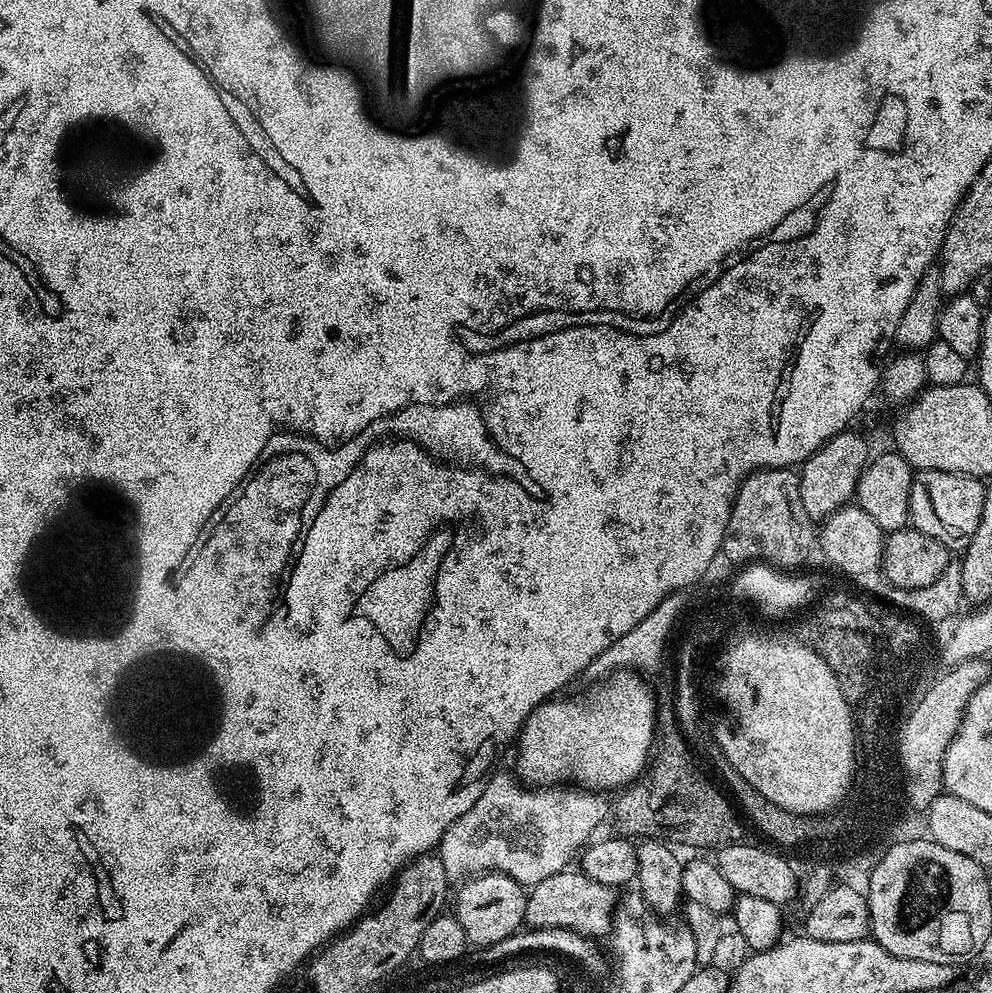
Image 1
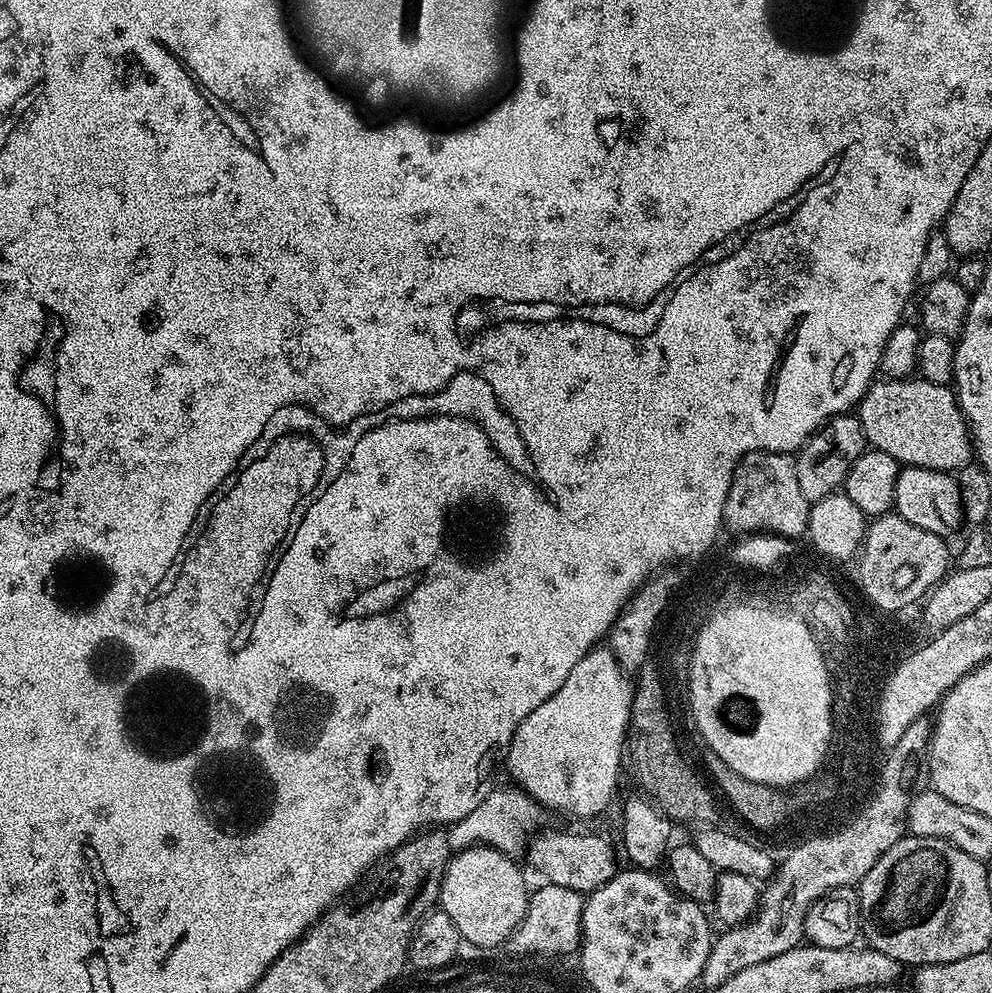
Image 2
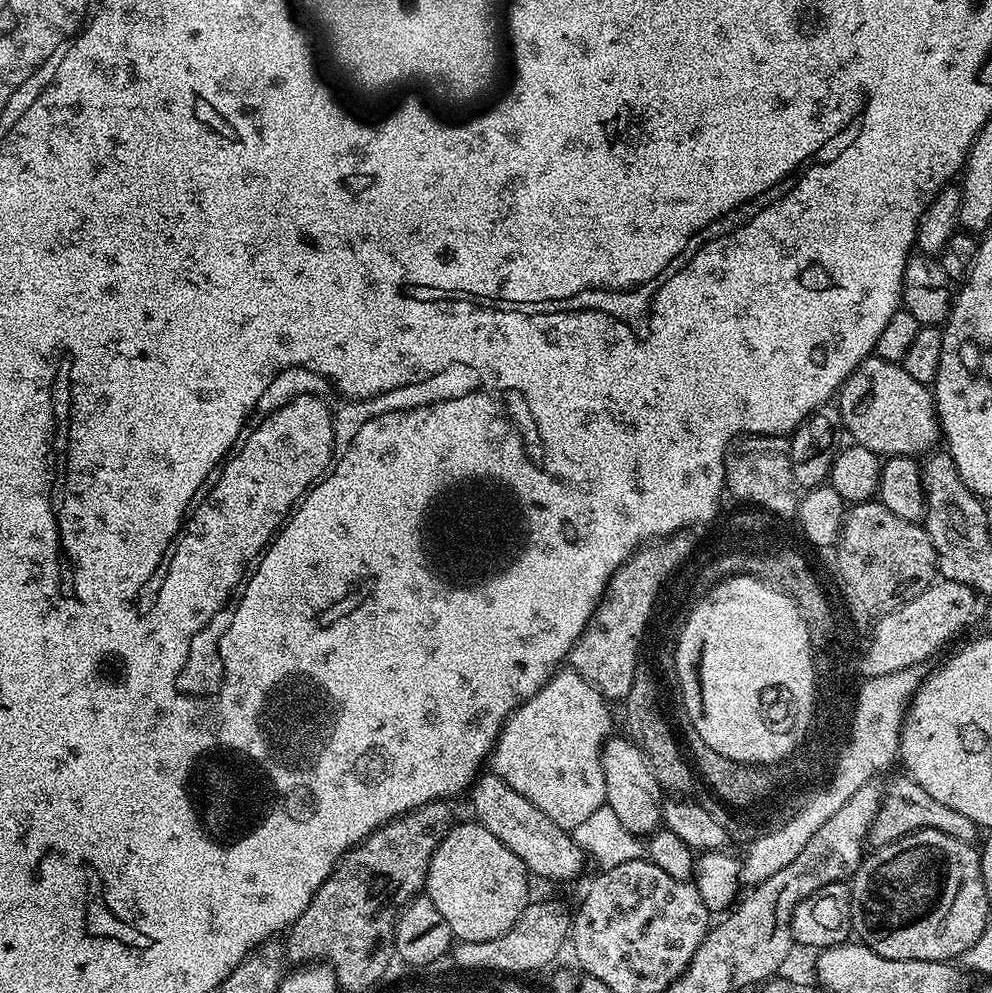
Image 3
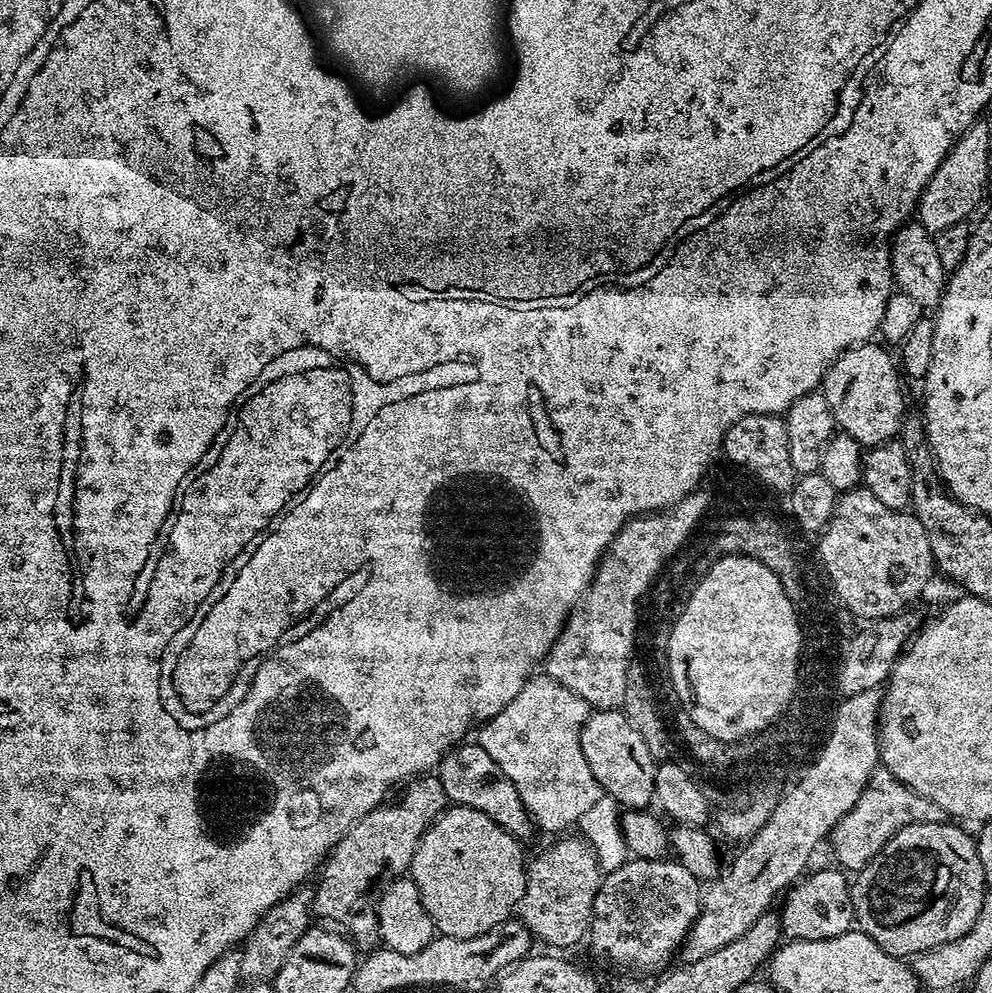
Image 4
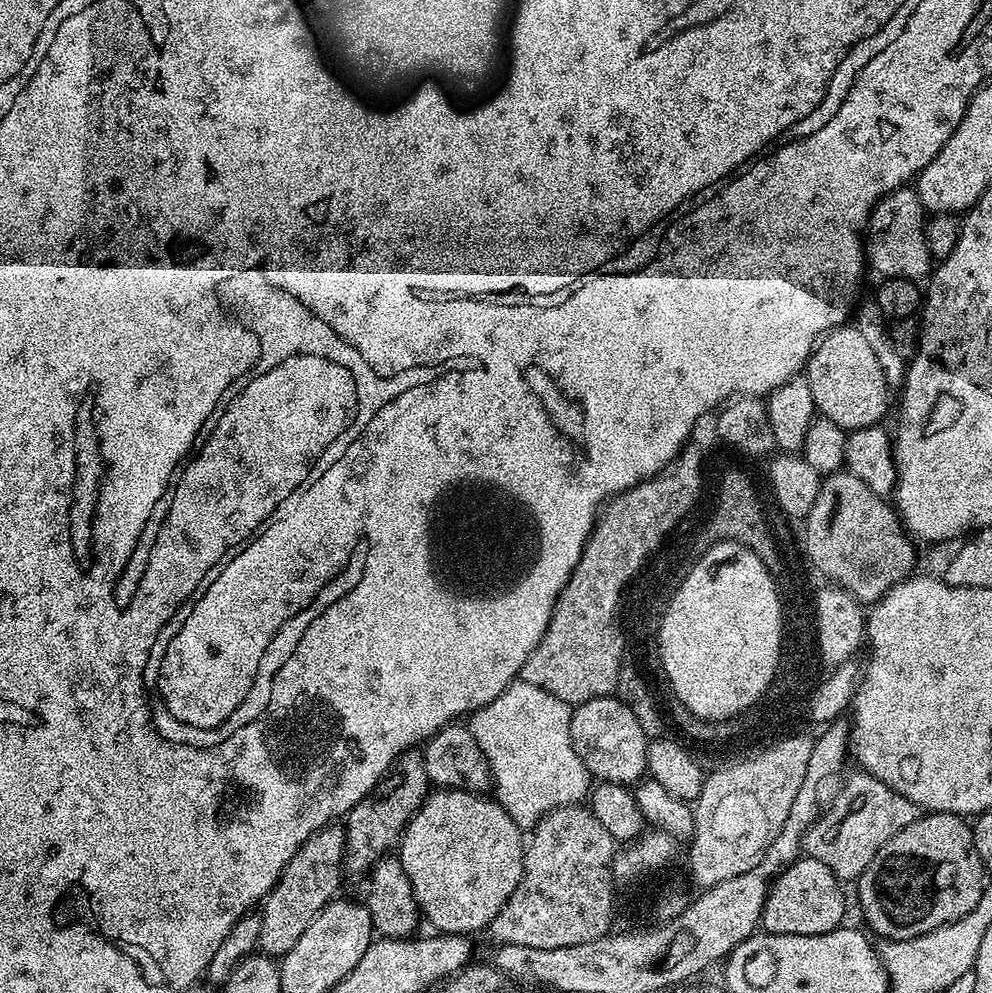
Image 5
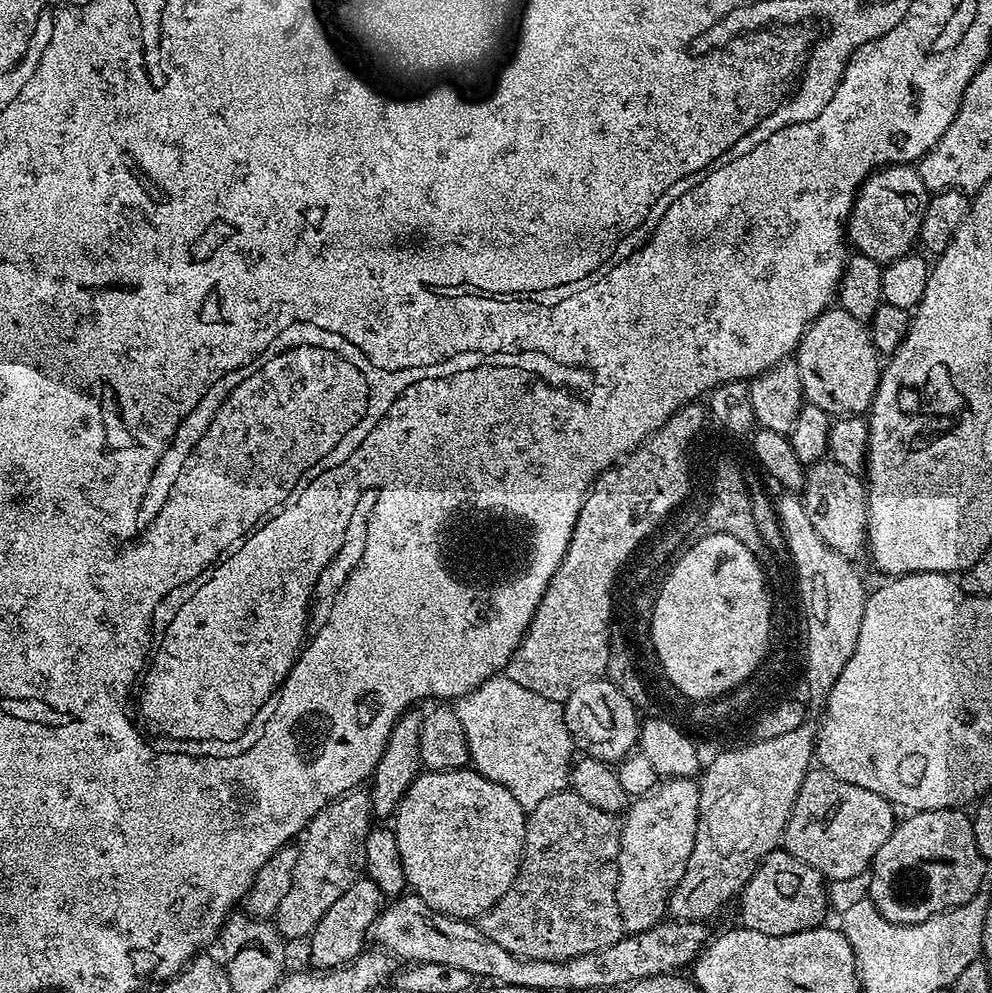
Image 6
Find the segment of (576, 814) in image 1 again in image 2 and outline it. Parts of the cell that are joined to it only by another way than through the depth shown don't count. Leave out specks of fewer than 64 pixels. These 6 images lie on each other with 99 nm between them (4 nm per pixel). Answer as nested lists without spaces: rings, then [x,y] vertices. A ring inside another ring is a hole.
[[[493,787],[487,798],[466,818],[462,818],[456,824],[447,829],[448,844],[453,850],[462,848],[497,848],[507,856],[516,858],[527,849],[530,834],[535,833],[541,827],[540,819],[546,816],[545,809],[532,796],[528,796],[519,787],[495,788]]]

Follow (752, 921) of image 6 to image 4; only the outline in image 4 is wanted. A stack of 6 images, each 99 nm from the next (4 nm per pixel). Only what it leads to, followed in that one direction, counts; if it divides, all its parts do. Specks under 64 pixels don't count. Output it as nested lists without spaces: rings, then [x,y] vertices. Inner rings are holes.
[[[824,868],[821,872],[814,873],[813,876],[805,875],[783,897],[783,900],[785,899],[784,909],[779,909],[778,915],[783,935],[788,940],[838,938],[838,934],[853,931],[854,913],[850,880],[843,871],[832,868]]]

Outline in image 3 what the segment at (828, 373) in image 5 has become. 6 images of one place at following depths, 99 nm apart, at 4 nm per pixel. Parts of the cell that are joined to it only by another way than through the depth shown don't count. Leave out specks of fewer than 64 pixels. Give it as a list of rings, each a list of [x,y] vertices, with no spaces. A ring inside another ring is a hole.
[[[875,354],[867,356],[848,375],[846,382],[838,393],[838,407],[844,419],[845,433],[855,443],[861,444],[863,448],[876,453],[881,458],[889,456],[919,457],[921,454],[933,451],[942,436],[940,420],[936,416],[936,401],[933,389],[929,385],[910,378],[910,374],[906,374],[903,363],[892,364],[889,360],[884,360],[881,356]]]

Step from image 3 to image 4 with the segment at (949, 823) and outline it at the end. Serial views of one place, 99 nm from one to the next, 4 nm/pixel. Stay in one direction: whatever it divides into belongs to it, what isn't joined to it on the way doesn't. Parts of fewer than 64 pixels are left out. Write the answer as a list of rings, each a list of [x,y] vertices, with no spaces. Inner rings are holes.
[[[877,766],[866,782],[858,802],[854,802],[852,809],[831,830],[830,845],[832,844],[832,852],[836,855],[835,863],[845,873],[861,872],[882,851],[886,842],[890,842],[890,838],[898,834],[898,830],[906,830],[906,826],[915,824],[942,824],[948,819],[948,812],[942,810],[938,802],[930,802],[930,798],[918,794],[910,786],[894,778],[888,768]]]

